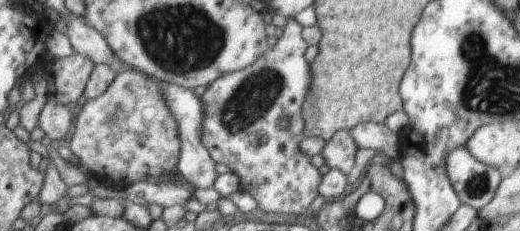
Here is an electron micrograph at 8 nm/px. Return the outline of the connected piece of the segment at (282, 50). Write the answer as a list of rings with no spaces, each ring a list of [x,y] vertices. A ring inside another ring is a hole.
[[[294,16],[288,17],[282,30],[283,34],[277,43],[268,48],[260,59],[244,69],[218,77],[218,81],[206,88],[201,96],[204,105],[202,145],[216,164],[226,165],[229,171],[238,175],[239,190],[250,193],[258,202],[258,207],[268,213],[306,215],[312,201],[318,197],[318,185],[322,179],[322,173],[310,164],[312,161],[298,151],[300,141],[304,138],[302,103],[312,85],[312,71],[304,57],[309,45],[304,41],[303,27]],[[284,115],[290,119],[288,129],[278,127],[278,119]]]

